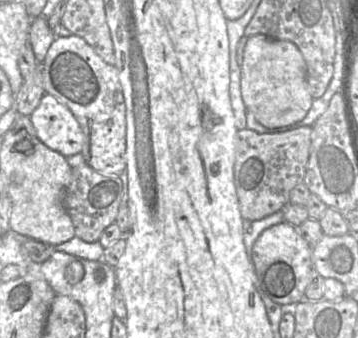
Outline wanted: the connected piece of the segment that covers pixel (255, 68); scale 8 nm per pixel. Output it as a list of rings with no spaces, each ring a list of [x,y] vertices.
[[[263,34],[244,35],[238,44],[237,61],[241,67],[242,99],[257,122],[273,129],[298,123],[307,115],[314,98],[307,81],[306,62],[294,43]]]

